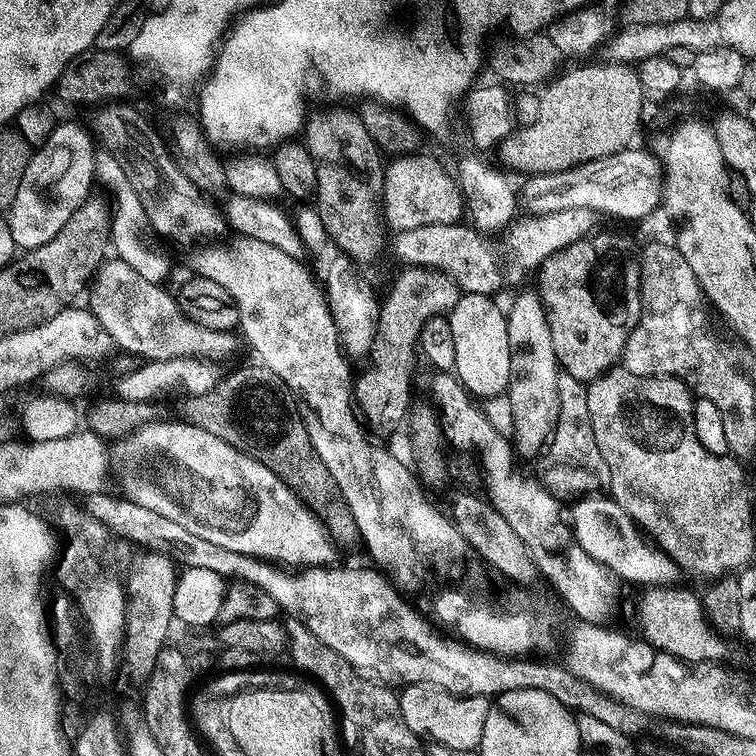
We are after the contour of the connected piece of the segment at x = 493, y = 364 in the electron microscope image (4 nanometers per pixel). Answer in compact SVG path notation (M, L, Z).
M461 295L460 300L447 313L450 331L454 334L454 375L466 391L476 398L503 397L510 382L510 334L508 318L503 307L495 304L492 296Z

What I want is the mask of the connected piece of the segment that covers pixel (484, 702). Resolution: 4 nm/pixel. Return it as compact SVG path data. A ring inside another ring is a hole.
M406 684L399 689L400 716L414 735L450 750L466 750L472 754L482 742L482 726L490 707L487 696L469 696L448 692L433 684Z

